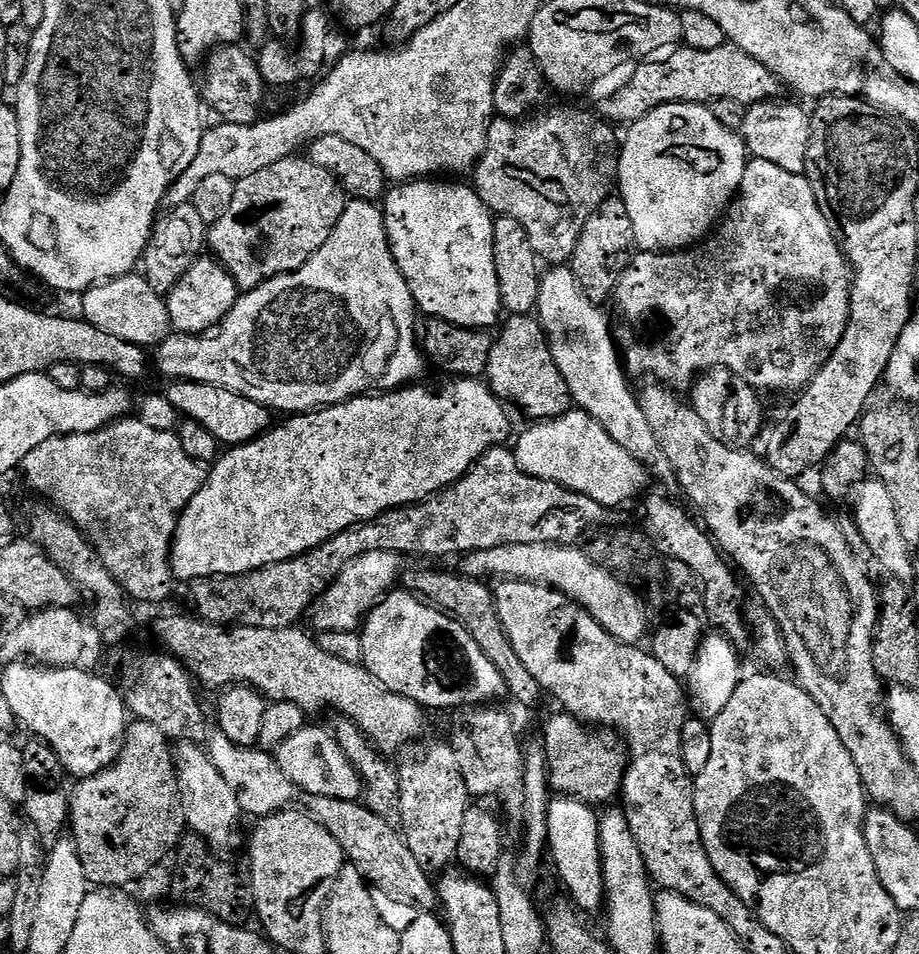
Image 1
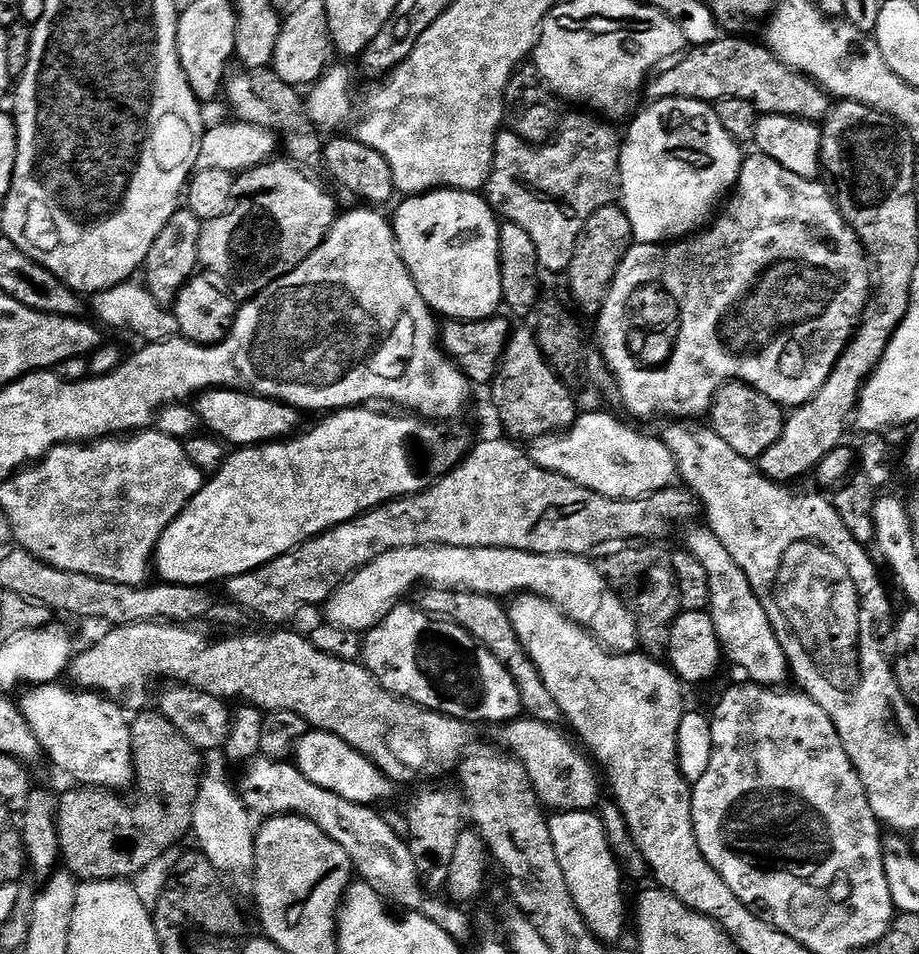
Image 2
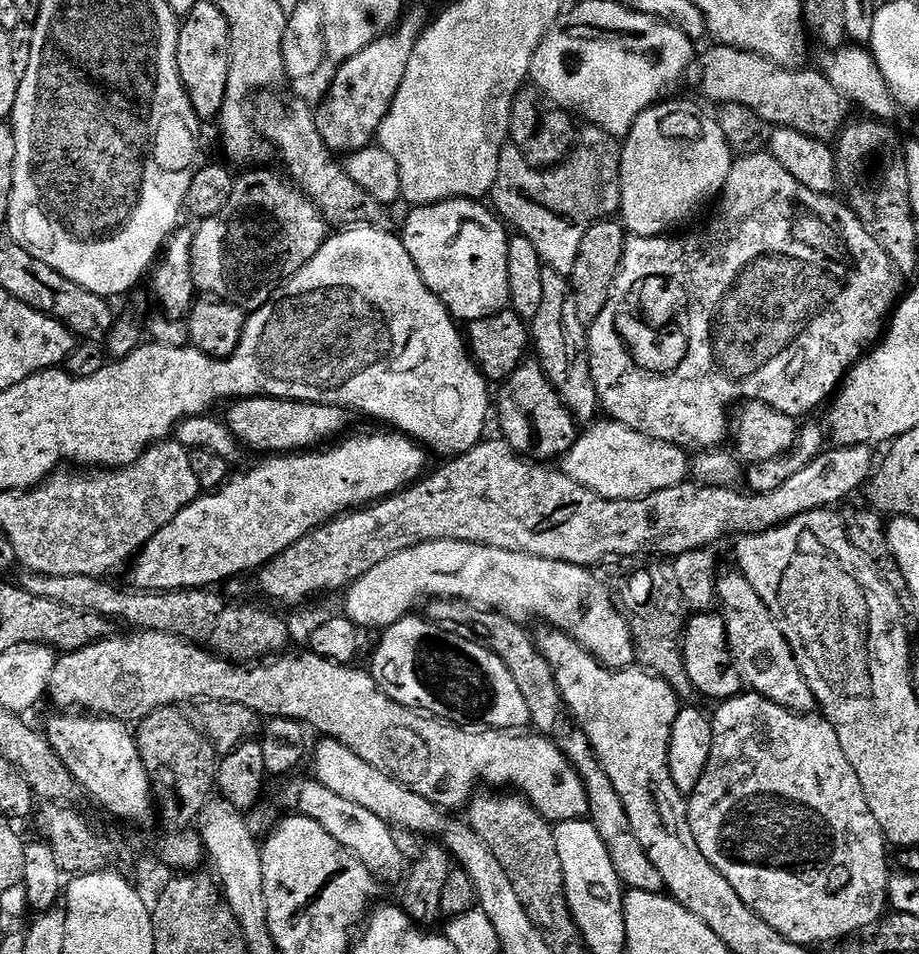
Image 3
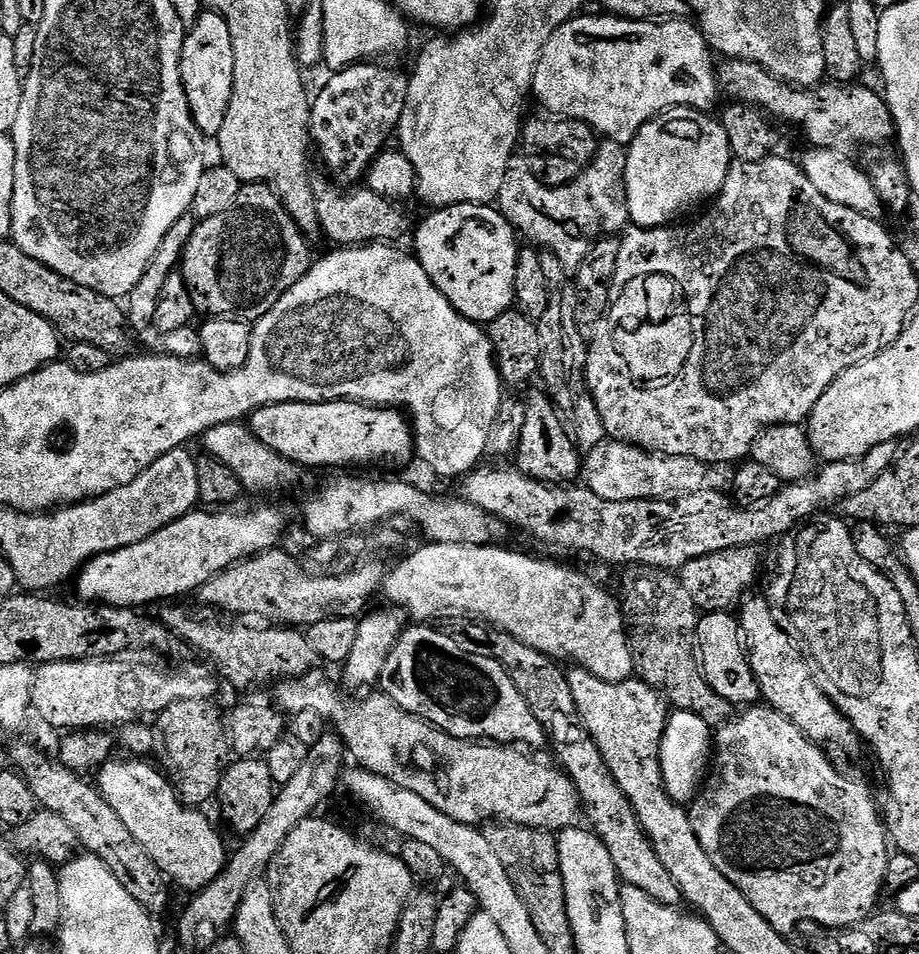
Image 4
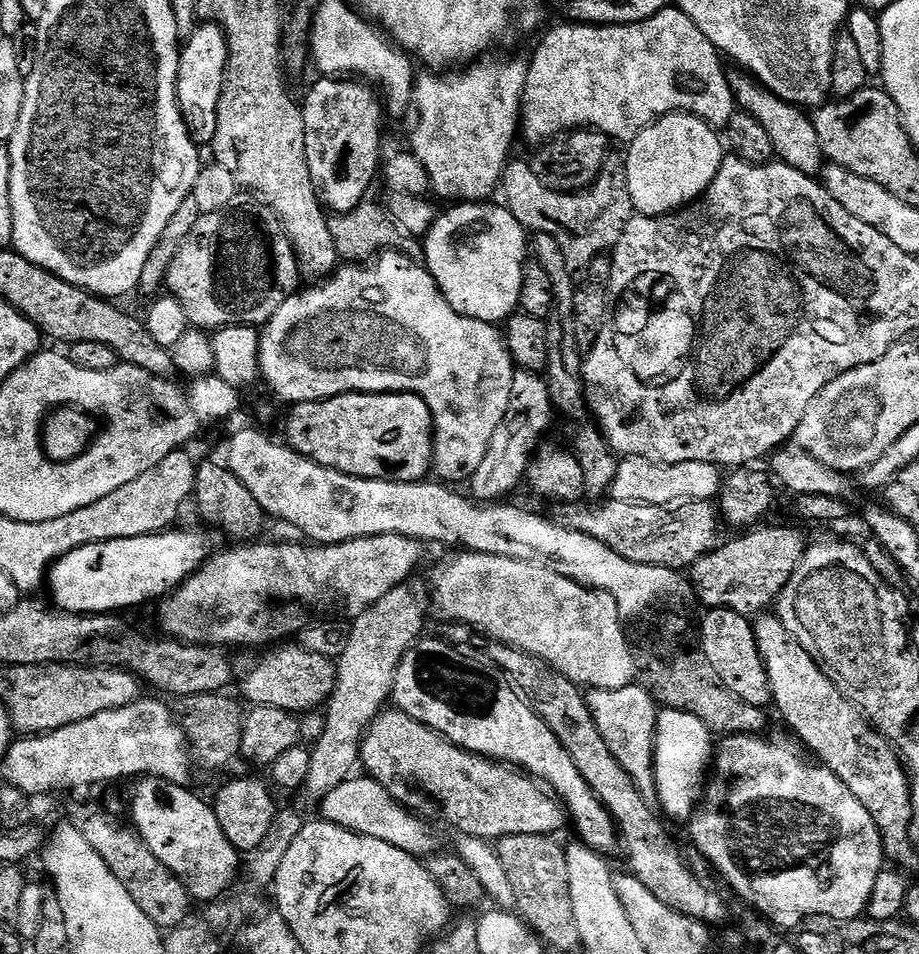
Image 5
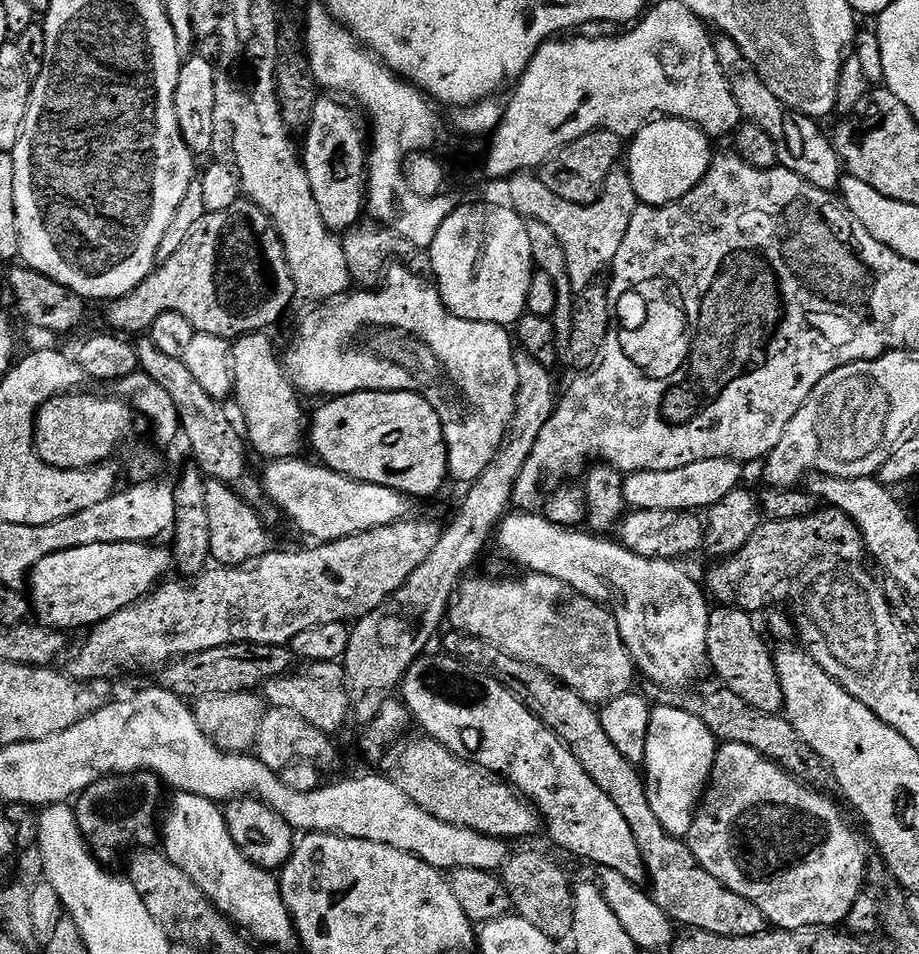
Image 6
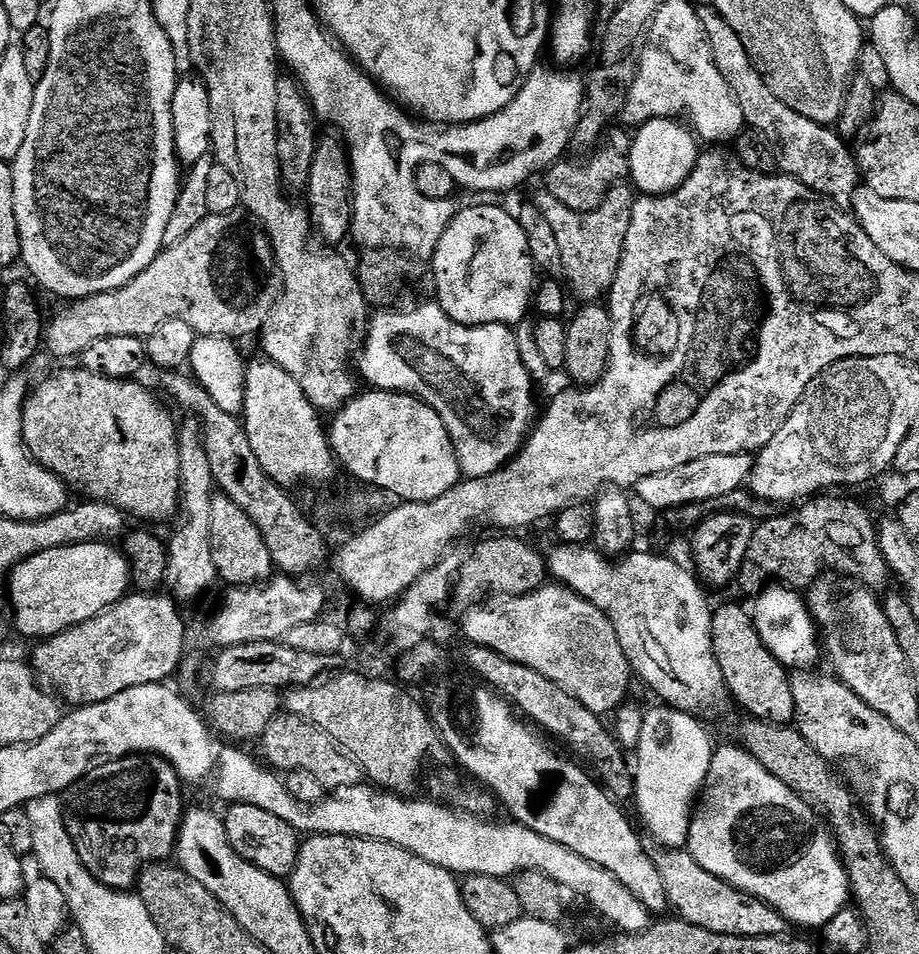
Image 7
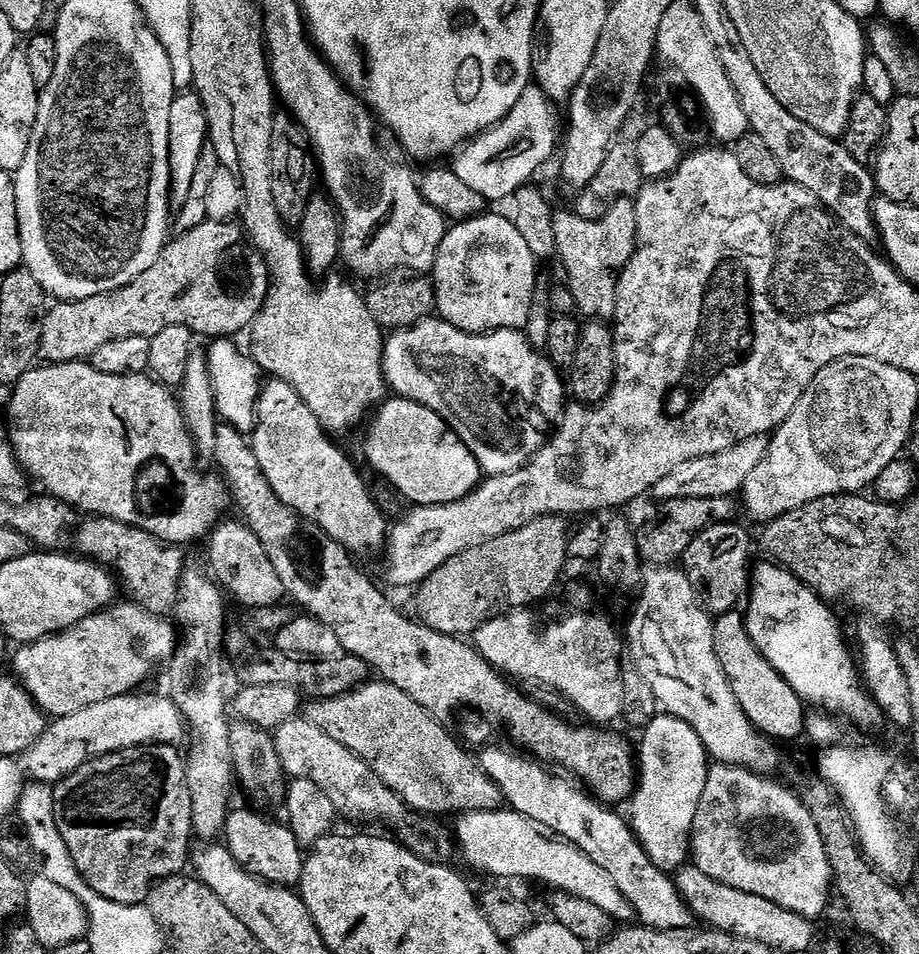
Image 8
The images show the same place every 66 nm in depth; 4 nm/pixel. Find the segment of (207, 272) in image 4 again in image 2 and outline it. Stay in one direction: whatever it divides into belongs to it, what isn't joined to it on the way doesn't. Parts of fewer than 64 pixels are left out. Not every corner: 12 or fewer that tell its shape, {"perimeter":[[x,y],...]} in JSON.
{"perimeter":[[287,158],[236,176],[199,267],[251,300],[322,246],[335,198]]}

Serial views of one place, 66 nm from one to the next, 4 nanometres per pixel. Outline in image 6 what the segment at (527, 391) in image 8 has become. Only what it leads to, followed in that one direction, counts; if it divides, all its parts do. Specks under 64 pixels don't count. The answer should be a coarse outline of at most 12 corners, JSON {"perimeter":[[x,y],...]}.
{"perimeter":[[403,266],[301,322],[305,397],[413,392],[471,486],[514,418],[514,340]]}

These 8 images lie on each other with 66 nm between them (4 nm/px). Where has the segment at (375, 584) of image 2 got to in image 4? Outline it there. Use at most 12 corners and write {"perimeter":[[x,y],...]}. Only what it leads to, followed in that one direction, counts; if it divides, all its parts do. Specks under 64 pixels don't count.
{"perimeter":[[421,543],[384,577],[420,622],[465,612],[608,682],[621,605],[508,546]]}

